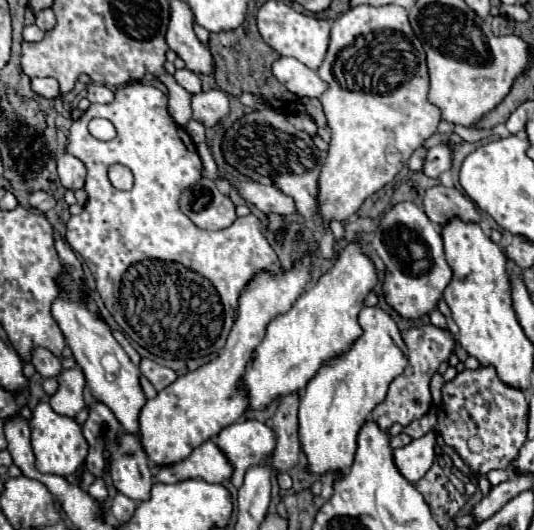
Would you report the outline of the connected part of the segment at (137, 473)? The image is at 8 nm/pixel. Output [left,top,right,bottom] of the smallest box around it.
[105,433,153,503]

